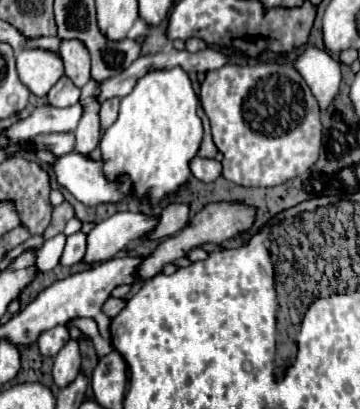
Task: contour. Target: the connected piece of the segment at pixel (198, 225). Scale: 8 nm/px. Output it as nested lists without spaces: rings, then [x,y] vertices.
[[[211,203],[211,205],[207,205],[203,211],[199,211],[199,213],[187,223],[187,227],[185,227],[183,231],[179,231],[179,235],[165,239],[165,241],[155,249],[153,255],[145,257],[143,267],[139,267],[139,277],[141,277],[141,279],[151,279],[151,277],[155,277],[155,275],[163,269],[163,265],[173,263],[173,261],[179,259],[179,257],[185,257],[189,249],[199,247],[199,245],[203,245],[203,243],[221,243],[221,241],[225,241],[225,239],[231,239],[231,237],[239,235],[241,231],[247,231],[247,229],[253,225],[253,215],[255,215],[255,211],[251,211],[251,207],[245,207],[245,205],[241,205],[241,203]]]

